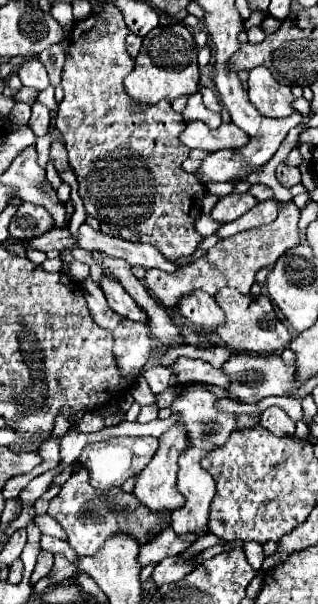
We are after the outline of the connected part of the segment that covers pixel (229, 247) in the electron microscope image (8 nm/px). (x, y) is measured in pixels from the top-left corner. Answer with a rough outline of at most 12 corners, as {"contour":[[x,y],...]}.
{"contour":[[300,209],[222,239],[176,273],[148,269],[168,311],[178,297],[222,287],[250,293],[254,275],[298,245]]}

